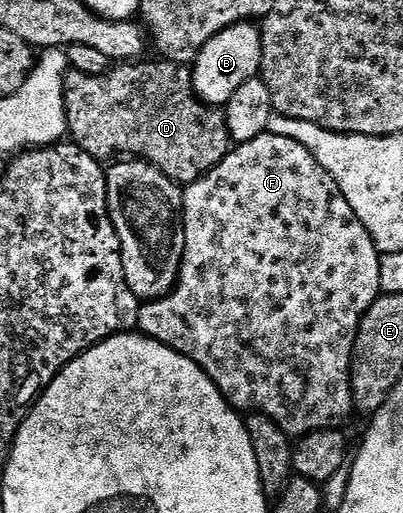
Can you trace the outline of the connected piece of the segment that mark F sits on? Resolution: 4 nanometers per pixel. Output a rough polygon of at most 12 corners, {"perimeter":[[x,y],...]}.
{"perimeter":[[299,141],[183,191],[136,330],[290,437],[344,428],[381,255]]}

